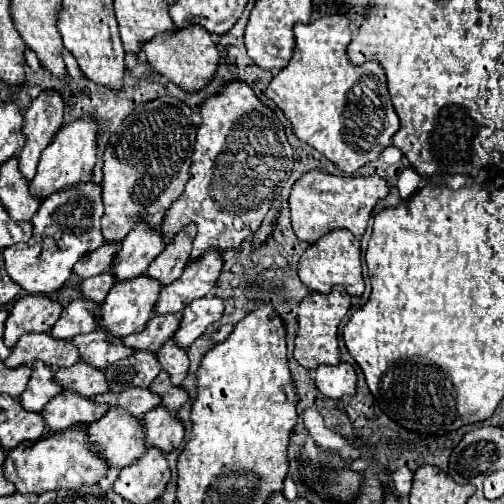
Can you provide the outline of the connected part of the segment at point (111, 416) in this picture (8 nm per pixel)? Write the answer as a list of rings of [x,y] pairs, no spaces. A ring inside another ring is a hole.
[[[108,409],[102,419],[90,425],[88,445],[112,469],[134,465],[146,451],[138,421],[126,417],[122,409]]]

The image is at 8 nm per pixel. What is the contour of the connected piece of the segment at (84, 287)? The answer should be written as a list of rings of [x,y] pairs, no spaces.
[[[108,271],[108,273],[102,273],[98,277],[92,277],[92,279],[86,279],[80,283],[80,295],[88,301],[94,301],[94,303],[102,303],[106,299],[106,293],[110,291],[110,287],[114,285],[114,275]]]

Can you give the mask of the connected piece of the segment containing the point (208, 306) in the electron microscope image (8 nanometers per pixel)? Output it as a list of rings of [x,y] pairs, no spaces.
[[[204,297],[198,301],[192,301],[182,311],[182,321],[178,331],[174,333],[174,343],[180,349],[188,349],[200,335],[206,333],[206,329],[216,323],[222,317],[224,303],[220,297]]]

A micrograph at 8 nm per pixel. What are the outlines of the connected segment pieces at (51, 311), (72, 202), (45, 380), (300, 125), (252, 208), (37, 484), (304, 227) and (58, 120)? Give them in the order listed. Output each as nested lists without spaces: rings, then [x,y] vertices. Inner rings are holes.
[[[20,297],[8,313],[4,345],[12,349],[24,333],[48,333],[58,321],[62,305],[48,297]]]
[[[88,181],[86,185],[78,185],[78,189],[64,189],[62,193],[50,195],[34,213],[32,217],[32,237],[28,243],[22,245],[12,245],[10,249],[4,249],[4,267],[8,277],[18,283],[24,291],[32,295],[50,295],[58,291],[66,279],[72,275],[72,267],[76,261],[80,261],[86,253],[102,247],[102,233],[100,233],[100,219],[104,215],[104,205],[102,205],[102,187]]]
[[[34,361],[28,387],[26,387],[26,391],[22,393],[22,397],[20,397],[20,405],[22,405],[26,411],[40,413],[42,407],[44,407],[52,397],[56,397],[60,391],[62,391],[62,389],[58,389],[58,385],[54,385],[52,369],[46,369],[46,365],[38,365],[38,361]]]
[[[326,15],[314,23],[294,27],[296,49],[288,67],[284,67],[268,85],[266,97],[272,99],[292,125],[292,133],[320,151],[340,171],[354,173],[374,161],[400,129],[400,119],[386,91],[382,69],[364,69],[350,65],[346,47],[350,43],[346,15]]]
[[[232,81],[224,85],[220,95],[204,103],[200,115],[202,127],[196,135],[190,179],[160,225],[166,243],[172,243],[182,227],[190,223],[196,225],[190,261],[200,259],[208,249],[236,249],[252,235],[260,227],[272,201],[280,197],[282,183],[290,177],[294,167],[294,153],[290,161],[290,143],[286,141],[284,127],[280,127],[276,113],[264,107],[246,83]]]
[[[86,429],[82,433],[46,433],[30,445],[18,445],[10,451],[4,463],[4,477],[12,481],[18,493],[42,495],[54,489],[76,489],[84,485],[96,485],[106,477],[108,469],[96,455],[86,449]]]
[[[324,171],[304,173],[290,191],[290,217],[292,229],[300,241],[316,243],[322,235],[334,229],[348,229],[354,237],[362,237],[366,223],[380,199],[388,195],[388,185],[382,177],[336,177]]]
[[[56,91],[40,93],[26,109],[22,125],[22,135],[26,143],[18,155],[20,173],[24,175],[26,181],[30,181],[36,175],[42,151],[52,143],[54,135],[62,127],[62,115],[64,101]]]

